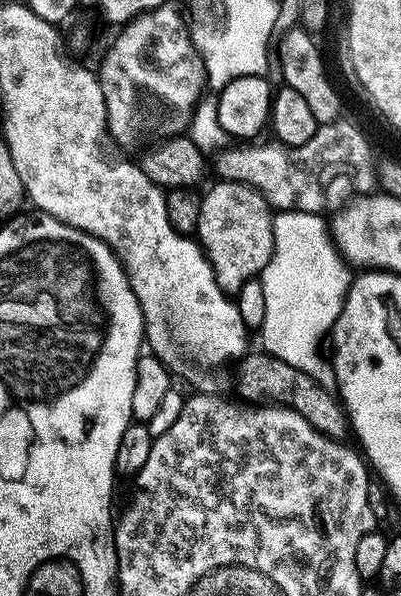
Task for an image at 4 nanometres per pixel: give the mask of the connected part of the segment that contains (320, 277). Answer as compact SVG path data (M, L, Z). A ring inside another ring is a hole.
M283 210L273 215L273 255L264 270L259 275L259 281L263 284L263 296L267 299L267 316L263 320L259 331L259 337L263 345L264 353L274 354L279 360L287 360L287 364L291 364L291 368L299 368L299 372L307 372L307 376L311 376L311 380L315 380L315 384L319 384L323 388L331 391L336 391L337 377L333 371L332 361L328 357L321 355L321 341L326 341L327 335L332 331L335 320L341 315L341 309L345 303L345 298L349 294L351 285L350 267L347 265L344 258L341 257L341 251L333 242L333 235L330 227L327 225L326 219L319 214L311 212L303 212L302 210Z

